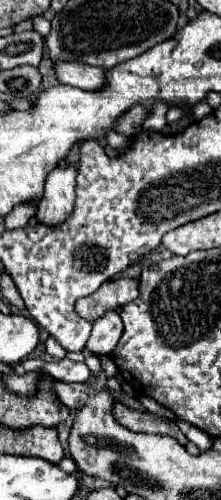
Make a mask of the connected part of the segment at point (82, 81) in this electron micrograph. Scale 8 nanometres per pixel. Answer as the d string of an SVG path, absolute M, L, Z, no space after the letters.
M66 62L66 64L56 64L54 66L56 76L62 84L88 90L88 92L98 92L106 86L106 72L104 68L92 68L88 64L76 64L76 62Z

